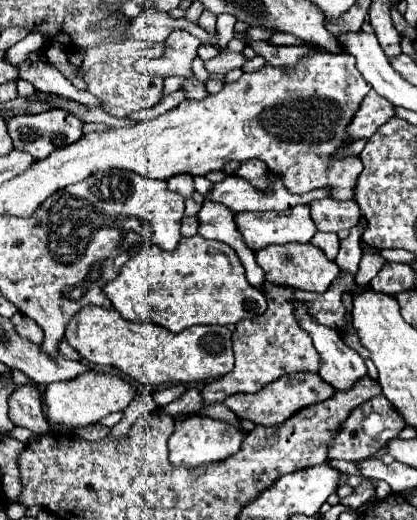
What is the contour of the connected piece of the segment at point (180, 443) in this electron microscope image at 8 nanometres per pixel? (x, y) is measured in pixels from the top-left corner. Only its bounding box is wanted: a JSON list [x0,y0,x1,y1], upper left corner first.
[169,416,243,468]

